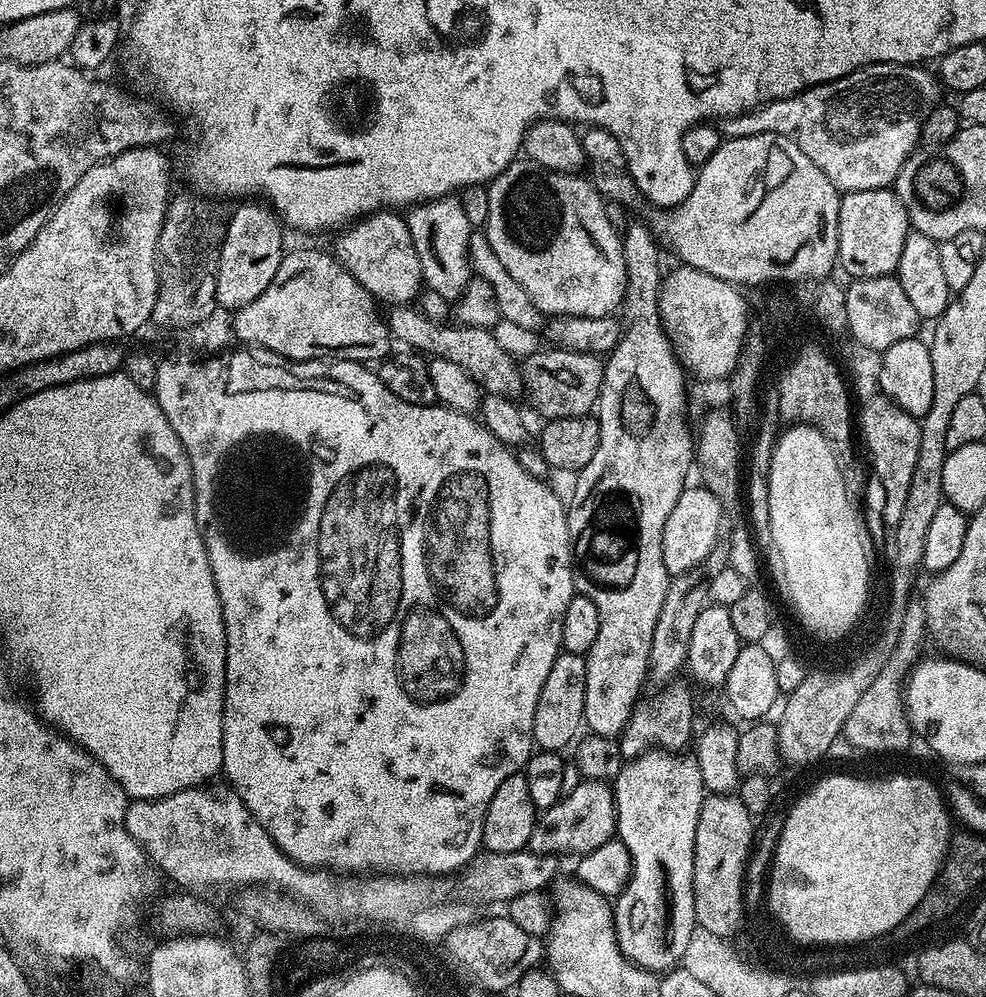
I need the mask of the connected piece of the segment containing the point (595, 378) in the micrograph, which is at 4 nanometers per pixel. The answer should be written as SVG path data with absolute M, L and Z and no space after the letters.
M548 346L545 352L522 360L522 371L526 397L548 420L586 416L597 407L604 377L604 360L599 355Z

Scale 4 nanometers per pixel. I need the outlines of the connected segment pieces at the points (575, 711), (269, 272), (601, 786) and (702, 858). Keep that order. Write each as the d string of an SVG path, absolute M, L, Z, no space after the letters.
M561 651L560 656L554 658L554 666L550 666L550 675L546 677L546 683L542 685L542 694L538 694L538 706L534 706L532 738L537 749L545 752L560 752L568 743L571 745L581 735L585 698L586 662L584 656Z
M240 202L228 216L226 238L222 242L222 254L216 275L216 302L221 309L235 310L254 302L278 274L286 245L284 245L285 225L281 217L267 203Z
M585 780L573 792L565 792L553 808L539 813L536 828L528 840L528 848L547 856L560 852L583 854L598 850L602 842L616 836L616 798L613 789L602 780Z
M715 793L707 795L699 814L698 827L695 830L694 846L694 914L700 928L709 931L712 938L727 938L740 928L744 914L744 884L747 862L753 852L752 840L753 817L741 804L740 799L732 794Z

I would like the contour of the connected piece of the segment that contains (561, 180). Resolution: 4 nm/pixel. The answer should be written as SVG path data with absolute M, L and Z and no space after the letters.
M517 158L512 161L506 170L502 170L487 185L490 194L490 214L486 225L486 235L490 246L494 246L494 254L498 254L502 266L510 270L510 274L518 281L518 286L530 294L534 306L538 310L552 318L562 316L581 316L582 318L602 318L603 316L613 315L623 305L624 291L626 290L626 262L624 261L624 241L621 233L609 221L606 216L606 206L604 197L598 194L598 190L592 185L591 179L583 175L571 172L548 172L542 166L538 166L533 160L527 158Z

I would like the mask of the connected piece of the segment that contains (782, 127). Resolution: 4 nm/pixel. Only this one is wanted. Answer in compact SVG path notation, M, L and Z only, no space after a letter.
M871 64L833 80L831 84L819 84L796 96L771 100L740 116L723 117L718 127L728 138L777 132L794 140L802 154L806 154L806 158L810 158L810 162L814 162L814 166L818 166L841 193L886 188L895 185L896 175L902 170L906 158L917 151L921 143L924 120L941 103L942 85L926 69L914 64Z

